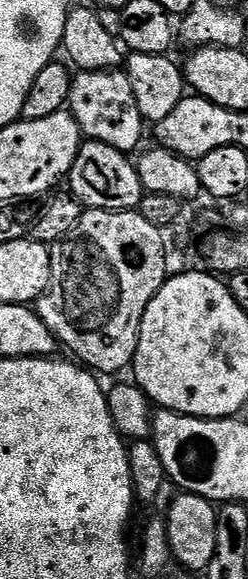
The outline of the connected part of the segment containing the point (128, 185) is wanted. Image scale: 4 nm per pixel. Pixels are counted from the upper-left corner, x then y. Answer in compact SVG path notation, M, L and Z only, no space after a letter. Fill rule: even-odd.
M84 139L79 146L79 153L73 162L69 173L71 180L70 195L82 202L84 209L102 208L105 211L129 211L138 209L139 203L143 201L145 195L143 183L139 177L139 169L133 163L132 157L128 153L117 150L113 146L105 146L105 142Z

